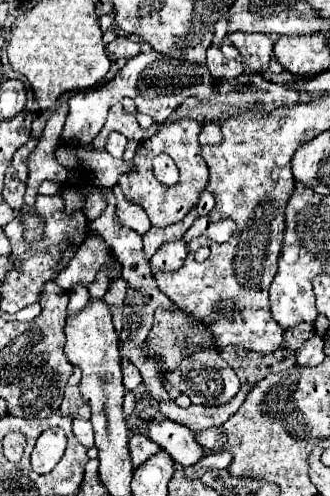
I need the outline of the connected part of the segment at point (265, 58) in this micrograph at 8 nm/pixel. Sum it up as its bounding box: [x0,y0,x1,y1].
[228,33,274,73]

